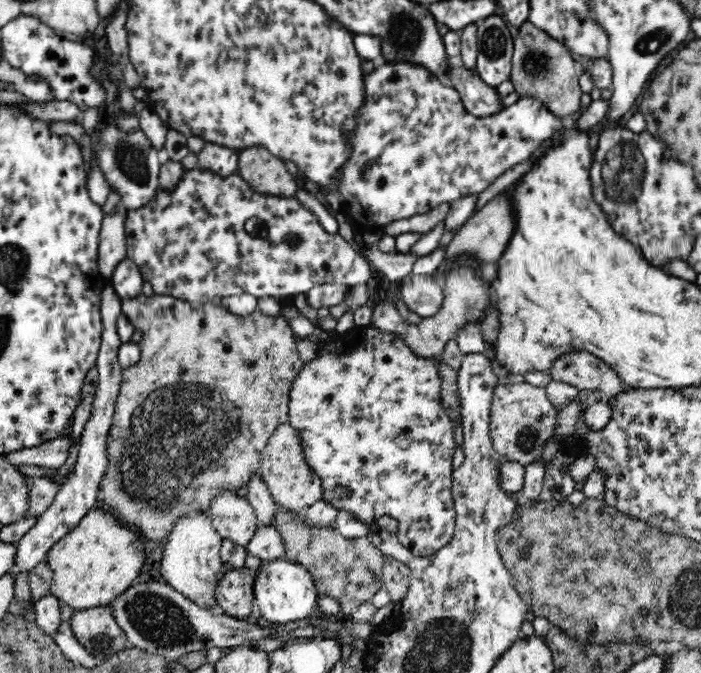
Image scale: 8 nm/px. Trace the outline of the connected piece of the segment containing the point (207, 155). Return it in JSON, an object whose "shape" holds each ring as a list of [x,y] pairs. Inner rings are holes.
{"shape":[[[205,141],[202,150],[197,154],[197,166],[227,177],[237,172],[239,152],[238,149]]]}

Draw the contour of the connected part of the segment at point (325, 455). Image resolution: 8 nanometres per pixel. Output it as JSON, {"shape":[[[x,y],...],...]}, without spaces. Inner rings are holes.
{"shape":[[[355,326],[345,333],[335,331],[334,335],[318,342],[317,356],[304,363],[302,370],[293,380],[289,394],[289,422],[296,428],[298,437],[302,439],[302,453],[306,456],[306,464],[320,479],[323,500],[337,510],[351,512],[358,520],[372,524],[381,516],[391,516],[398,521],[398,538],[404,548],[407,548],[413,558],[428,558],[438,552],[447,542],[450,542],[455,529],[457,512],[454,509],[451,475],[453,454],[457,448],[454,440],[453,422],[441,405],[441,376],[438,374],[438,361],[432,358],[422,358],[412,352],[412,349],[400,339],[400,335],[382,331],[374,326]],[[340,486],[351,492],[346,499],[338,499],[332,490]]]}

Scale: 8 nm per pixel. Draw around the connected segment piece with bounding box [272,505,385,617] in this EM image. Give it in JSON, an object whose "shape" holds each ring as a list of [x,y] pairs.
{"shape":[[[278,507],[274,514],[272,526],[284,539],[284,552],[286,559],[297,563],[306,569],[315,582],[319,592],[334,597],[340,605],[342,617],[349,617],[362,602],[372,600],[372,597],[383,584],[383,552],[366,537],[346,538],[334,526],[310,526],[302,522],[302,517],[293,514],[285,522],[282,519],[284,512],[289,510]]]}

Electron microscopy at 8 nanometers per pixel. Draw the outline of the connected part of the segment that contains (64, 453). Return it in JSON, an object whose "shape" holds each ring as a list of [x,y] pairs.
{"shape":[[[72,435],[44,442],[34,448],[19,449],[5,455],[8,463],[16,469],[21,466],[34,465],[46,469],[59,469],[69,458],[69,450],[73,444]]]}

